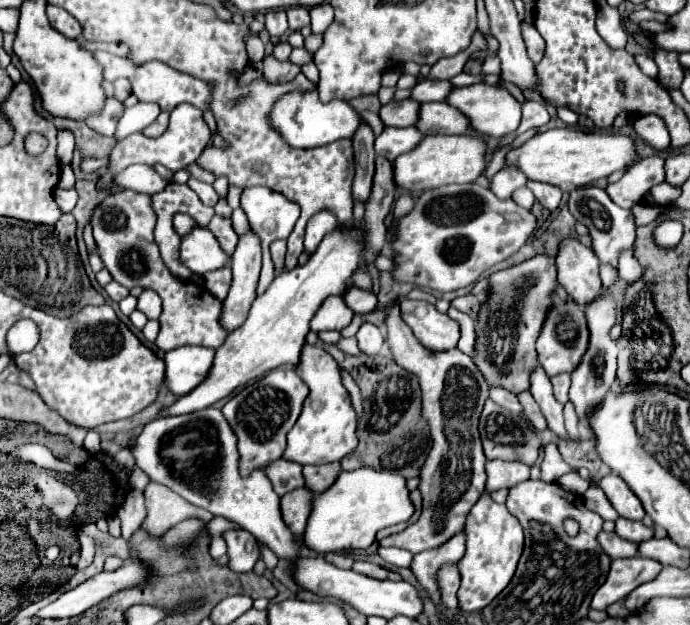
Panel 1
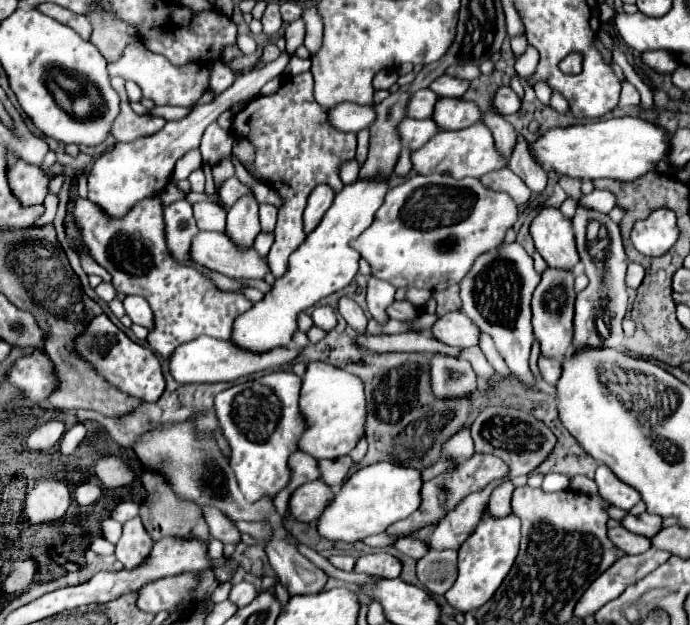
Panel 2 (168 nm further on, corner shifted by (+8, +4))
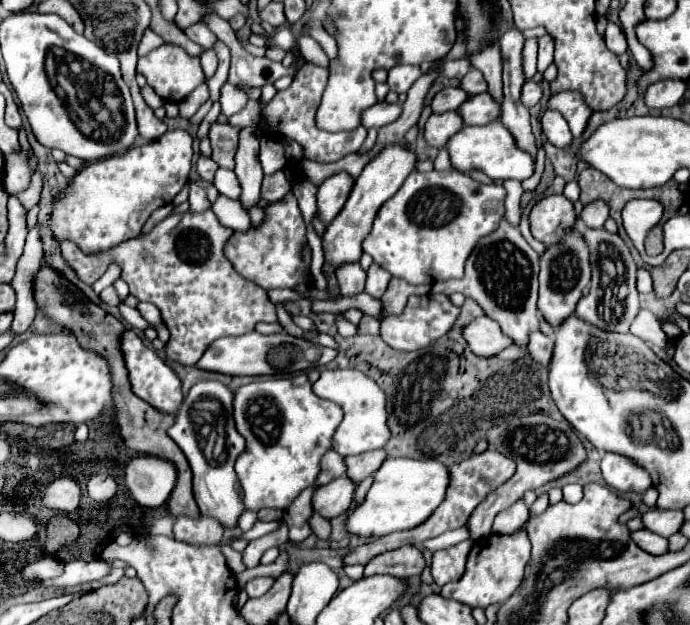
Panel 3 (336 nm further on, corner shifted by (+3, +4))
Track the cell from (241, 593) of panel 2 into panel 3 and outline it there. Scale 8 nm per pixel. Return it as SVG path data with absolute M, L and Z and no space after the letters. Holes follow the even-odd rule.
M251 578L247 584L245 584L245 592L247 596L253 596L253 598L259 598L263 596L271 586L273 586L275 578Z

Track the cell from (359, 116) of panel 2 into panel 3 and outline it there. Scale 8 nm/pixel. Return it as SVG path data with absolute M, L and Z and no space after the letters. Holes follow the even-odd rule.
M377 102L373 108L367 108L361 114L361 122L365 128L383 128L391 122L395 122L401 114L401 104L387 104L387 102Z

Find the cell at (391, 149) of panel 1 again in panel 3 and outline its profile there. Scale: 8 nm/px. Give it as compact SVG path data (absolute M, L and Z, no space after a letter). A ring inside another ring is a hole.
M443 112L443 114L431 114L431 118L425 124L425 140L427 144L435 148L443 148L453 134L457 134L463 128L463 118L459 112Z

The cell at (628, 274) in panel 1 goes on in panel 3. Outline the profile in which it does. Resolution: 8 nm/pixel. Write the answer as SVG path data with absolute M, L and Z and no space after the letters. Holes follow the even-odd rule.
M639 270L637 272L637 290L641 294L647 294L647 292L653 292L653 280L651 280L651 274L647 270Z

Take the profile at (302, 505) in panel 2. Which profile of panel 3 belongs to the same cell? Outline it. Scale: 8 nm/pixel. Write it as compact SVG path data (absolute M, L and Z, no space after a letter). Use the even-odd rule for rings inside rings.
M347 476L321 486L313 496L313 510L325 518L335 518L351 508L355 496L355 482Z

